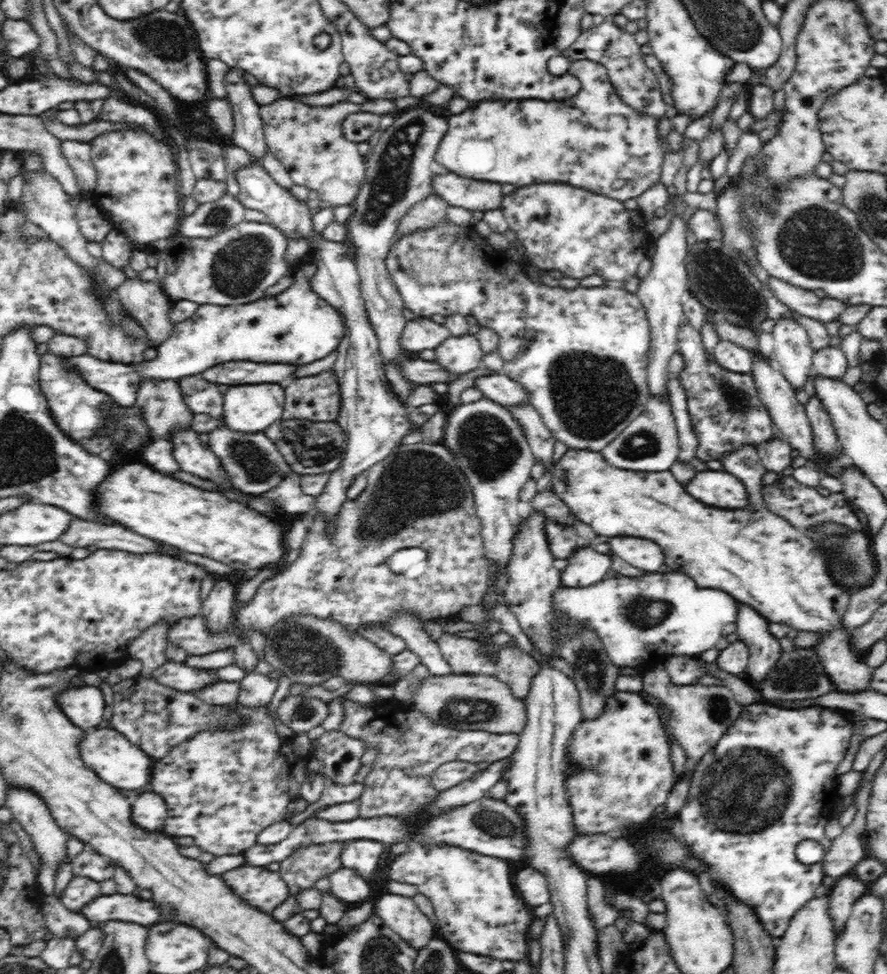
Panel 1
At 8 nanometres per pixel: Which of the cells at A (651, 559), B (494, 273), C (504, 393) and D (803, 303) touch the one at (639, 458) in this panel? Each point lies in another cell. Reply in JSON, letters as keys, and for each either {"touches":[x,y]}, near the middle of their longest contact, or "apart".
{"A":"apart","B":{"touches":[627,426]},"C":"apart","D":"apart"}

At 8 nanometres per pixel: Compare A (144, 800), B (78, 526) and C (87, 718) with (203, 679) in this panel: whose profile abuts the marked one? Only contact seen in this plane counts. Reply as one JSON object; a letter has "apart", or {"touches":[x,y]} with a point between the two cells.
{"A":"apart","B":"apart","C":"apart"}

